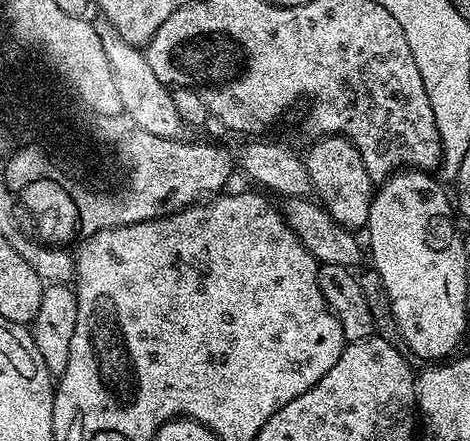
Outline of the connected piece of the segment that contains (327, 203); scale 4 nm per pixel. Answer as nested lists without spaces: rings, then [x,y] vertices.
[[[324,135],[308,149],[306,162],[312,188],[320,196],[318,201],[326,212],[343,228],[351,231],[363,230],[368,223],[370,203],[374,196],[374,183],[362,163],[362,155],[347,137],[339,135]]]

